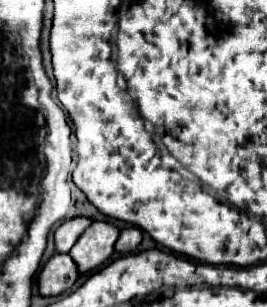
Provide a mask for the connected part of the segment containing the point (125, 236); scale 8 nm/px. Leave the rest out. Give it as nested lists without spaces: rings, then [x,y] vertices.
[[[135,226],[123,228],[119,234],[119,240],[115,242],[115,252],[133,252],[141,244],[141,230]]]

